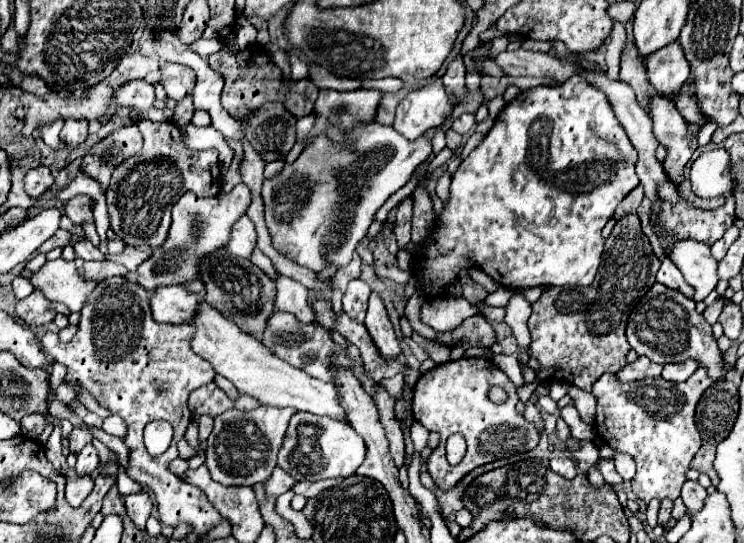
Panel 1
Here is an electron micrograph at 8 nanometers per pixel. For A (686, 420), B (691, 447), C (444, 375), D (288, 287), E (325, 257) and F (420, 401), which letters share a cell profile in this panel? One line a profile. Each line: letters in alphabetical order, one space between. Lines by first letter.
A B
C F
D
E

